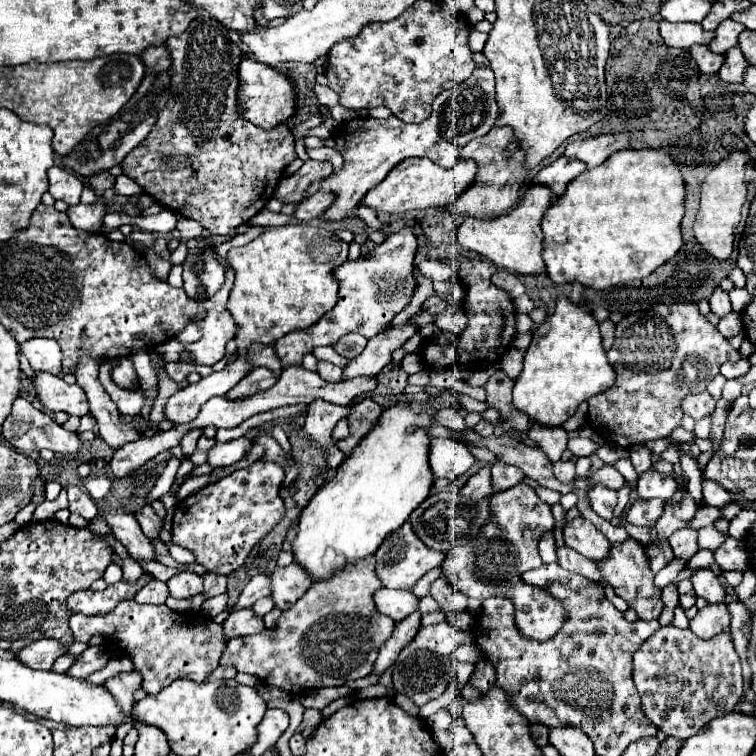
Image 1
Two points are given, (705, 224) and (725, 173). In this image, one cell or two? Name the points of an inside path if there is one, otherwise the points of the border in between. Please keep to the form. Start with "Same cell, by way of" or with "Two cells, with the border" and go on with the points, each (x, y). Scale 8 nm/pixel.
Same cell, by way of (711, 197)

